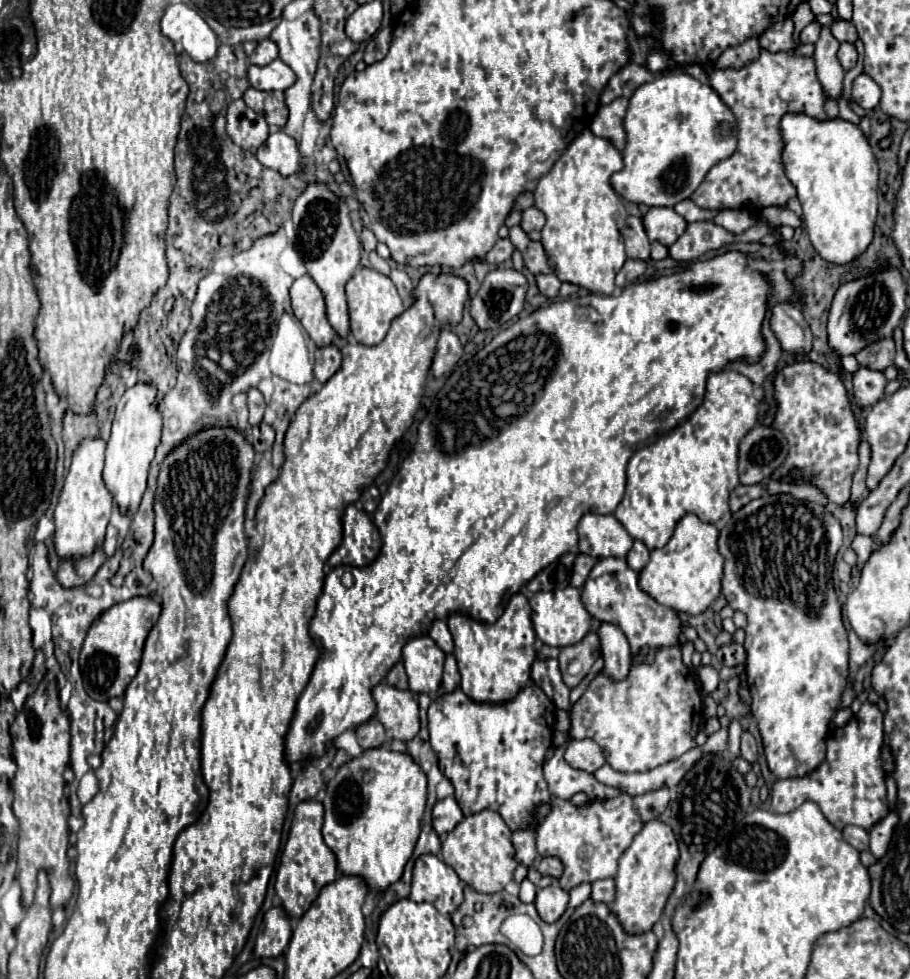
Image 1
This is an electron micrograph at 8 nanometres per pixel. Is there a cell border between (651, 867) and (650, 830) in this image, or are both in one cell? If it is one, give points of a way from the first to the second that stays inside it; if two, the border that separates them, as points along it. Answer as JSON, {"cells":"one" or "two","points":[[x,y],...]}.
{"cells":"one","points":[[651,849]]}

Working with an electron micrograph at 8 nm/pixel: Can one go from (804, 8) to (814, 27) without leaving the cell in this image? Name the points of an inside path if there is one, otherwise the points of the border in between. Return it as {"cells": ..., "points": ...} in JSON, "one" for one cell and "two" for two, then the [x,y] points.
{"cells":"two","points":[[801,45],[801,42],[799,41],[799,33],[808,24],[810,24],[810,22],[814,21]]}

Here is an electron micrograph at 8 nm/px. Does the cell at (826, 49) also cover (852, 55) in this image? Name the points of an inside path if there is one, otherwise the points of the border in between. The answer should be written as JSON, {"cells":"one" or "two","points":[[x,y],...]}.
{"cells":"two","points":[[841,43],[841,46],[839,47],[837,53],[837,57],[840,61],[840,64],[842,65],[842,68],[845,71]]}

